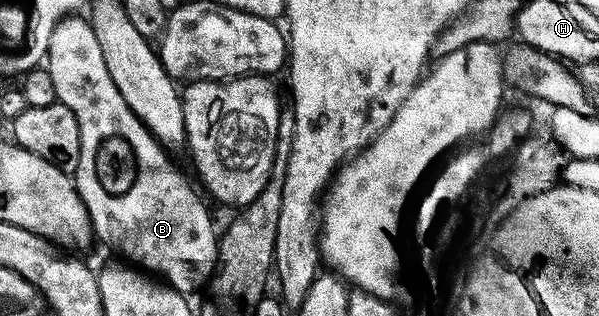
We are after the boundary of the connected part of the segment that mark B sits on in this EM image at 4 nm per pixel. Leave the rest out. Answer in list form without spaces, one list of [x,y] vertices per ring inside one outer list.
[[[78,17],[60,19],[49,28],[44,43],[44,66],[52,77],[57,102],[68,105],[78,122],[80,149],[73,168],[74,175],[72,171],[72,182],[90,214],[93,234],[97,238],[99,235],[120,254],[127,255],[131,264],[141,265],[147,272],[155,271],[156,274],[163,275],[166,278],[163,280],[175,291],[190,293],[193,287],[200,286],[202,282],[203,286],[216,270],[219,236],[216,231],[214,235],[214,223],[210,220],[205,205],[198,200],[197,193],[170,164],[171,156],[128,109],[124,97],[120,97],[108,73],[108,65],[104,61],[100,41],[96,41],[94,28],[85,18],[74,18]]]

